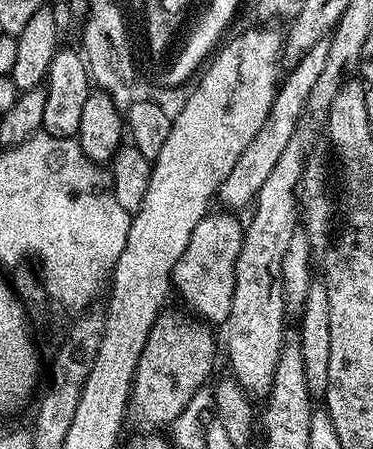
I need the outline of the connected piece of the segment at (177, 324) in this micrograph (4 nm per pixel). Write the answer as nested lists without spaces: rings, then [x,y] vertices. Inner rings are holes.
[[[161,311],[160,317],[154,322],[150,334],[146,338],[146,346],[142,346],[142,354],[138,358],[136,373],[132,379],[132,394],[130,397],[130,416],[141,424],[144,430],[160,430],[160,427],[170,426],[186,410],[190,398],[205,387],[208,375],[212,372],[212,363],[216,360],[216,340],[212,337],[213,329],[203,320],[192,314],[183,316],[180,312]]]

